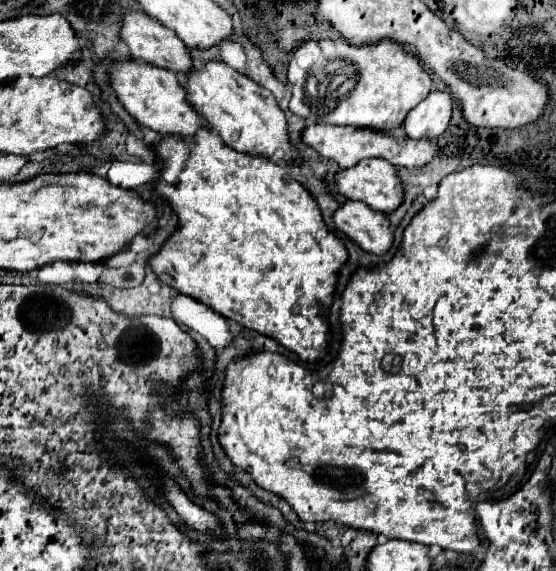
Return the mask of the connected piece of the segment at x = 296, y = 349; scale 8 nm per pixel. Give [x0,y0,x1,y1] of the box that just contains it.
[150,128,348,362]

